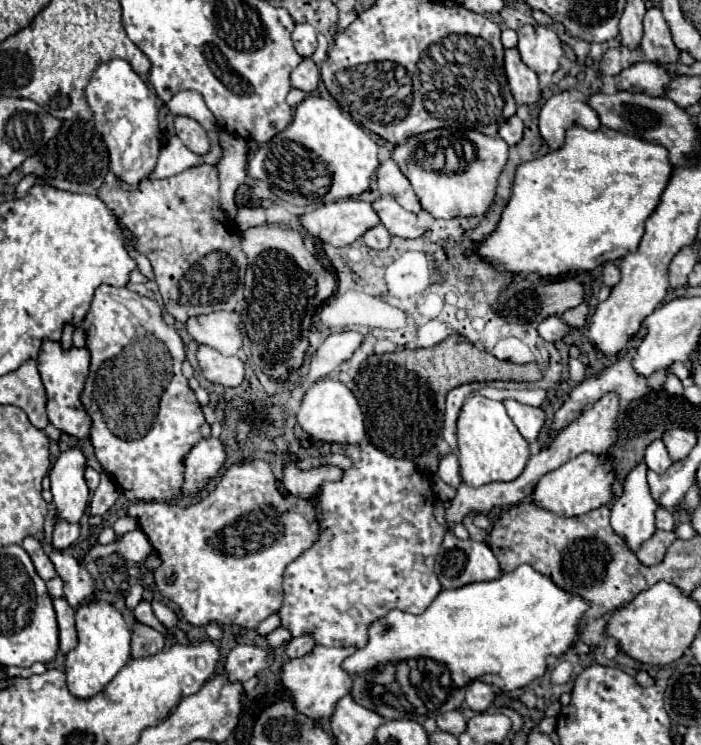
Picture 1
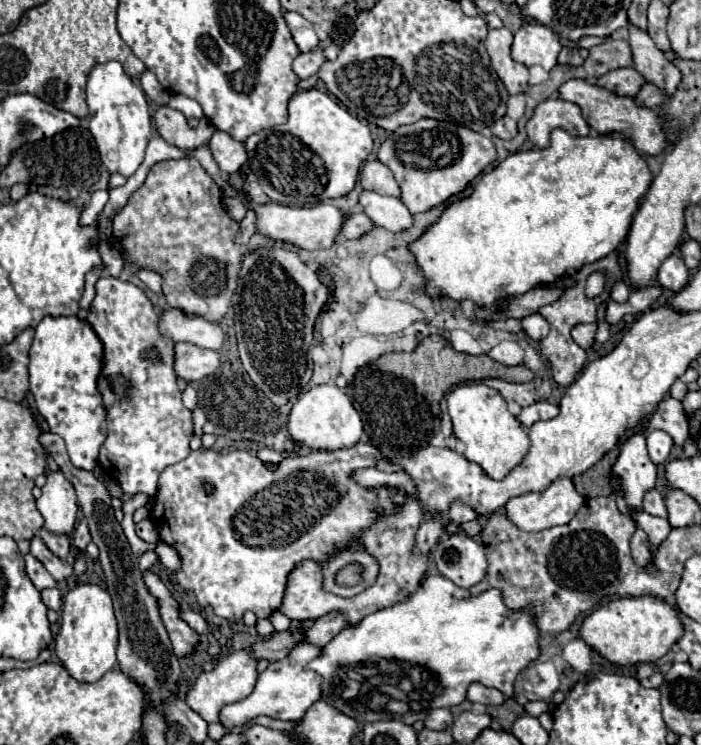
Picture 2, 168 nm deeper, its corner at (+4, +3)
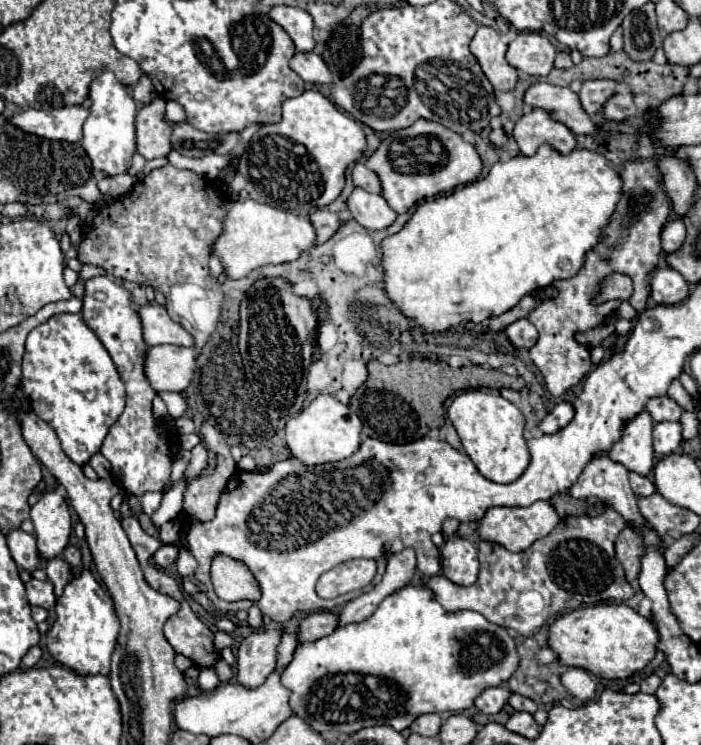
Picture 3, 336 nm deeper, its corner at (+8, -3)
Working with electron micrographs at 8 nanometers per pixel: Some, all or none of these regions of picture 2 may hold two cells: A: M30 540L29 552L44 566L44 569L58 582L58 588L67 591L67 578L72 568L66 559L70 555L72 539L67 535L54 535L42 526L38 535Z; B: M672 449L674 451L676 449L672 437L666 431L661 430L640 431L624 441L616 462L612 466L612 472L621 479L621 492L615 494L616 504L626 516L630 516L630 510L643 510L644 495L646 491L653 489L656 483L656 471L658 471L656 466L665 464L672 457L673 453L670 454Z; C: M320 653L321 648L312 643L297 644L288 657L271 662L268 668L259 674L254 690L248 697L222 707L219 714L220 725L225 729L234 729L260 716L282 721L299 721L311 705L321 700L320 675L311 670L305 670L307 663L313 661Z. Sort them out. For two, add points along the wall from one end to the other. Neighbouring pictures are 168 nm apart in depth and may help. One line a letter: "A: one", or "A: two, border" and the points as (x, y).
A: two, border (38, 534), (39, 538), (57, 556), (65, 560)
B: two, border (646, 432), (647, 453), (656, 465)
C: one

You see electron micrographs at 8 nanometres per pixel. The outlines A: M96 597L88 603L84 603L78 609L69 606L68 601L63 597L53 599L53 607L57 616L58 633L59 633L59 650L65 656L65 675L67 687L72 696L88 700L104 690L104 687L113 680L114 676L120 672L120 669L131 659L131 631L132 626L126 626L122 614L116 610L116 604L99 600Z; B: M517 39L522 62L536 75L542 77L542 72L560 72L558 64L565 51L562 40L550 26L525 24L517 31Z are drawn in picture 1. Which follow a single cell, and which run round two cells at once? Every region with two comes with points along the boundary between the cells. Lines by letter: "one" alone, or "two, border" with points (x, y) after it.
A: two, border (75, 609), (74, 625), (77, 643), (66, 655)
B: one

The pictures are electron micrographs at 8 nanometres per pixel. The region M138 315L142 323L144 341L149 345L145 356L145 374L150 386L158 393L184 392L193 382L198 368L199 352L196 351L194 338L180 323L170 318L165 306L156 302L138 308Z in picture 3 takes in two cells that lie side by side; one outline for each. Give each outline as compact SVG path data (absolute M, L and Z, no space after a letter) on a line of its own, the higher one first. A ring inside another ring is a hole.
M150 302L145 307L138 308L142 323L144 341L149 347L172 344L180 347L195 348L192 335L180 326L180 323L170 318L165 306Z
M172 344L148 348L145 356L145 374L154 391L181 393L187 390L198 368L196 348Z

